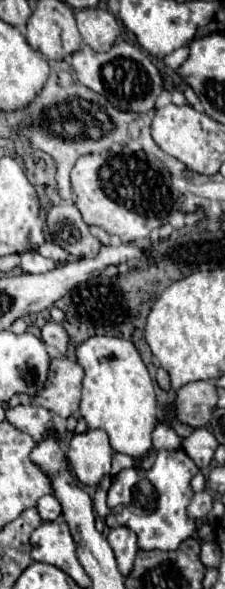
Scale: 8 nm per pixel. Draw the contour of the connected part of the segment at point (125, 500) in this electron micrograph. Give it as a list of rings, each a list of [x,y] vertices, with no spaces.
[[[160,451],[156,457],[156,463],[150,471],[142,471],[142,469],[124,469],[116,475],[110,491],[108,491],[108,507],[110,513],[106,517],[106,525],[108,527],[128,527],[138,535],[138,545],[142,551],[172,551],[178,549],[178,545],[192,537],[196,531],[194,519],[190,519],[186,515],[186,507],[194,495],[190,481],[192,477],[198,473],[198,469],[194,467],[194,461],[184,453],[184,451]]]

